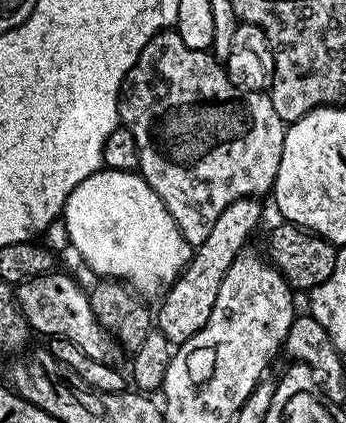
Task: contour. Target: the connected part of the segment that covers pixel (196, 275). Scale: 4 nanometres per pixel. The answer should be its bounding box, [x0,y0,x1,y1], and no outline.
[155,197,261,344]

